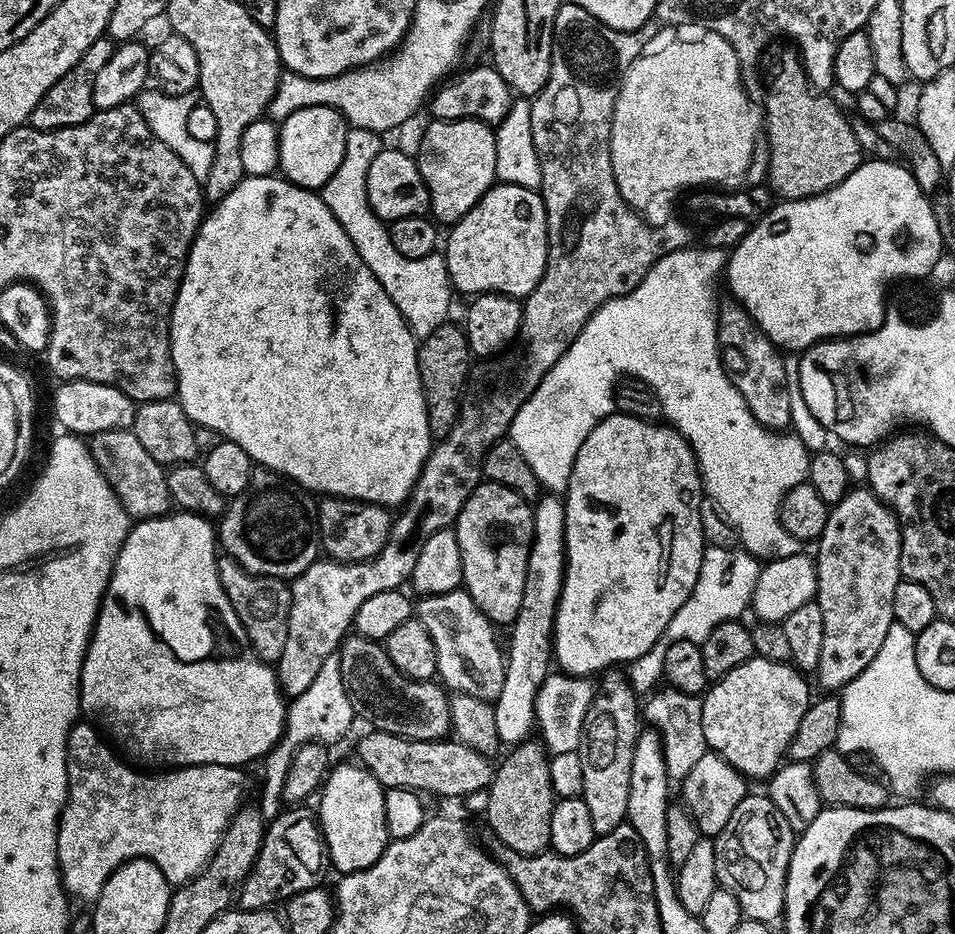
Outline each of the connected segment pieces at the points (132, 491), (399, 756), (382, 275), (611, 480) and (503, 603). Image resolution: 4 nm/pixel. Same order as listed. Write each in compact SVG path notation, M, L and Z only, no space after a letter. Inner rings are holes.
M129 430L119 434L98 434L94 437L94 455L109 473L116 472L117 478L120 479L115 481L114 487L129 517L164 518L169 515L168 506L173 505L173 500L167 488L165 465L157 464L154 458L150 458L150 454L146 454L146 446L138 442L135 432Z
M368 730L360 740L359 763L374 774L387 788L408 788L419 794L433 792L436 796L465 798L476 791L487 789L492 783L494 764L483 752L460 743L455 738L442 740L407 740L389 732Z
M352 128L348 133L346 154L342 158L342 166L334 170L322 189L326 206L342 222L346 234L354 242L362 262L370 266L374 278L382 282L386 294L398 306L402 318L410 326L417 341L426 339L434 330L438 330L449 319L448 302L450 299L450 279L448 277L448 261L439 251L434 252L434 258L424 256L422 262L406 262L406 257L394 250L394 242L390 242L390 234L385 221L379 220L366 206L366 174L370 162L382 151L382 143L371 128Z
M614 411L604 417L590 430L586 436L586 442L582 442L584 452L578 450L574 458L572 473L568 479L568 491L563 497L565 508L565 540L566 563L564 566L564 581L561 586L559 608L556 611L555 635L554 635L554 660L561 673L568 673L569 676L591 677L592 672L603 673L609 666L623 662L631 662L638 658L636 652L646 654L644 648L650 651L648 644L657 647L661 640L656 637L656 632L662 636L660 628L669 631L670 626L665 624L667 620L670 624L675 612L672 608L679 610L676 604L682 606L686 598L694 590L698 582L698 574L702 566L706 541L702 530L702 518L700 517L700 506L702 503L702 493L704 492L704 482L700 475L700 466L696 461L696 453L692 451L691 445L683 434L664 422L653 422L644 420L642 417L634 416L630 413ZM608 648L608 656L600 656Z
M481 482L464 499L464 504L460 507L462 520L454 520L454 531L466 532L466 542L472 544L472 550L476 550L474 554L478 560L478 564L472 564L472 576L462 578L462 582L472 582L472 585L466 589L467 595L472 596L472 604L481 608L485 617L496 626L508 623L511 625L522 612L522 609L518 607L518 602L526 602L526 589L522 587L522 580L530 580L530 570L528 570L530 561L526 559L526 540L532 540L528 534L530 534L530 518L534 515L534 510L526 510L527 504L529 501L525 497L506 490L500 484ZM498 524L512 524L512 530L516 530L516 546L494 544L492 534L494 534L494 526L498 526Z

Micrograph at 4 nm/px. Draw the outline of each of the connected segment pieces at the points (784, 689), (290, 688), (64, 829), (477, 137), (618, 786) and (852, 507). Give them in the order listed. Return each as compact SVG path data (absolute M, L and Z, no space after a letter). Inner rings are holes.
M753 658L715 681L702 696L702 734L706 734L709 749L746 778L763 781L771 777L787 757L794 730L798 730L798 722L802 722L802 714L806 714L810 703L808 684L803 679L807 680L789 663L778 664Z
M317 558L303 571L290 584L292 588L290 621L295 638L288 639L280 660L274 664L281 693L288 698L302 694L314 682L312 668L316 668L316 664L304 664L308 656L328 656L335 653L344 643L344 637L349 635L354 624L350 612L356 612L358 606L362 606L366 593L373 587L371 574L364 572L368 570L353 571L349 565L339 564L337 560L331 558ZM296 636L300 640L296 640ZM300 676L308 676L308 680L300 680Z
M77 722L68 735L68 800L64 803L58 826L60 881L64 883L65 892L73 901L95 902L102 894L106 878L110 878L118 866L139 856L154 862L154 866L166 874L169 884L187 884L210 862L228 824L242 807L244 776L240 772L243 771L230 764L189 764L186 768L173 767L172 772L147 776L123 764L100 741L99 735L101 733L95 727L84 722Z
M436 118L420 140L421 156L415 157L428 191L430 216L437 225L456 224L484 197L496 180L496 133L481 120Z
M623 675L603 677L604 685L599 685L598 691L589 706L584 720L583 737L582 737L582 751L580 752L580 761L582 762L582 790L580 796L586 802L586 810L590 810L590 822L594 822L594 830L597 836L604 836L610 830L617 828L619 824L625 823L628 819L628 803L630 802L630 766L634 762L634 750L636 749L636 737L641 731L640 724L642 725L641 717L638 715L638 704L636 708L637 693L633 691L632 685L625 679Z
M871 490L849 491L848 495L828 513L824 532L818 537L820 553L814 556L817 590L814 599L822 610L822 654L818 658L815 679L820 679L824 690L842 690L870 662L882 646L892 618L892 591L902 579L900 555L900 530L898 521L889 505L883 504Z

